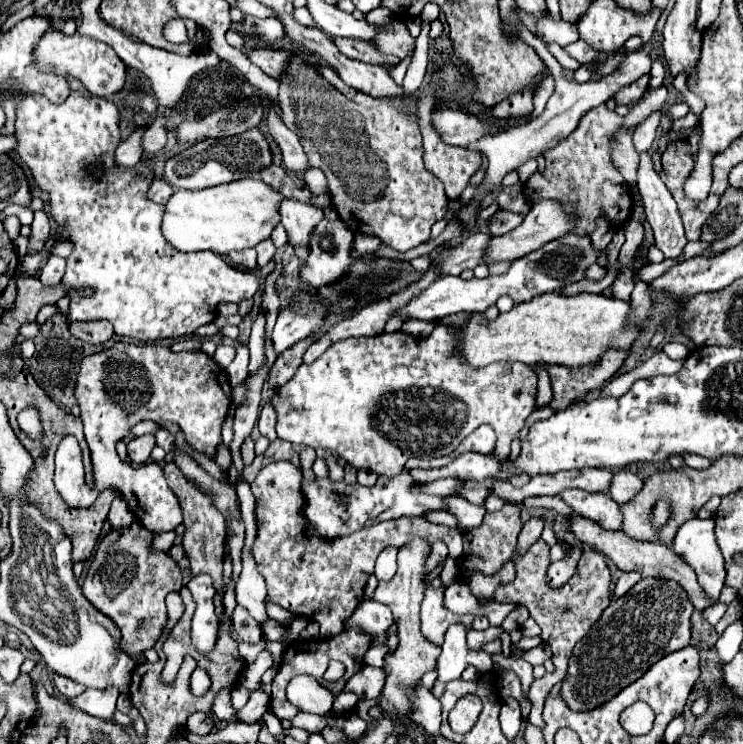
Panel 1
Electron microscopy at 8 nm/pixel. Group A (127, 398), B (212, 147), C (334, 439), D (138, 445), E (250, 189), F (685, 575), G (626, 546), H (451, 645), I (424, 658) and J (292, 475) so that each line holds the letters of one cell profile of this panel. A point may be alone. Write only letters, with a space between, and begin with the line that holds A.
A
B
C
D
E
F G
H
I
J

